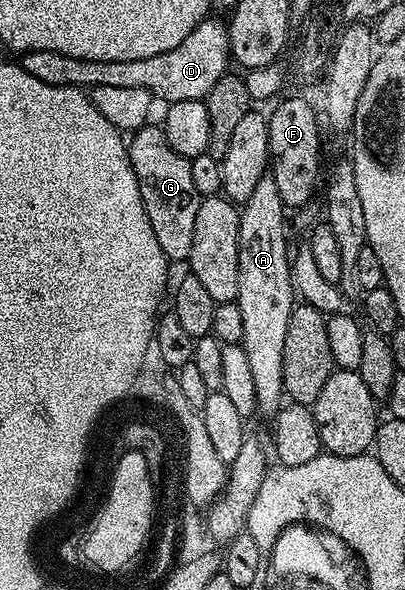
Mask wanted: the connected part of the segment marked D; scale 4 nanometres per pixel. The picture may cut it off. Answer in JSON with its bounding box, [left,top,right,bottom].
[20,17,231,104]

